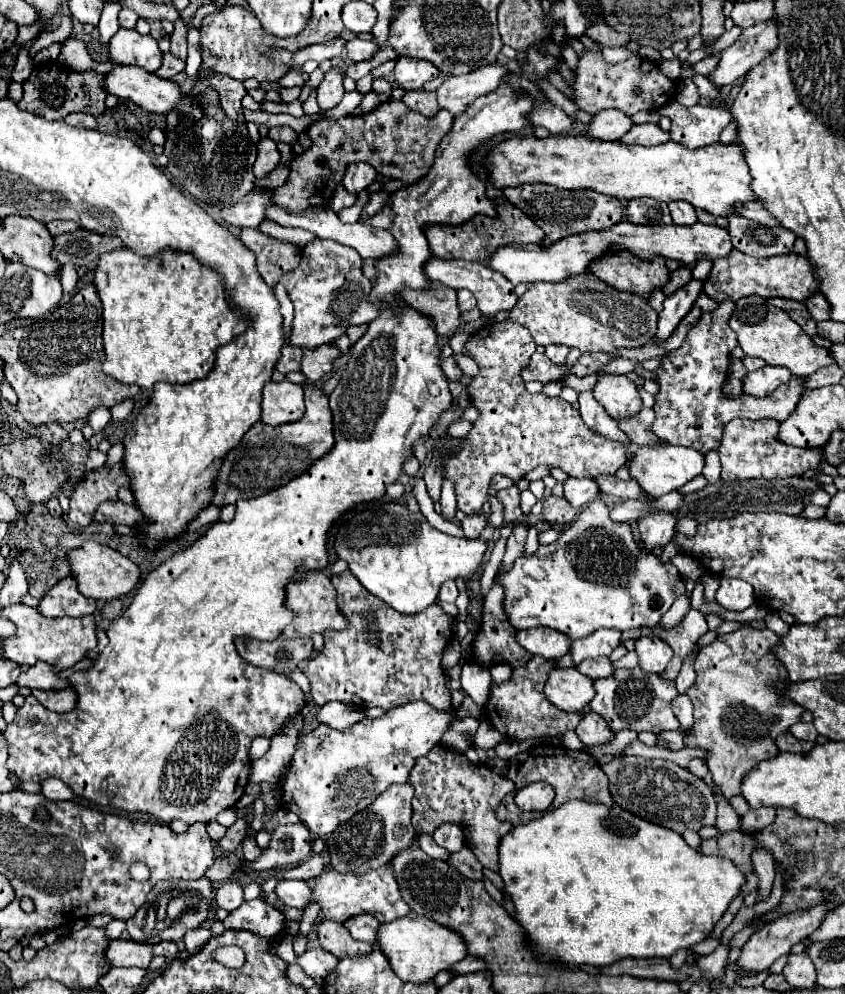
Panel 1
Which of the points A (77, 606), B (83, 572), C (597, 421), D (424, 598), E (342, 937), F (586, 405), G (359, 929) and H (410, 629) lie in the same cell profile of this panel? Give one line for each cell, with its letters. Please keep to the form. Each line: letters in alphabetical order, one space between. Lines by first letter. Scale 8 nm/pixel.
A
B
C F
D
E
G
H

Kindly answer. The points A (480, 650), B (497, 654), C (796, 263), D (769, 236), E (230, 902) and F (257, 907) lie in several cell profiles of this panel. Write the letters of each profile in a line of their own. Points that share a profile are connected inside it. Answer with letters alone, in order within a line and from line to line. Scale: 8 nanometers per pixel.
A B
C
D
E
F

